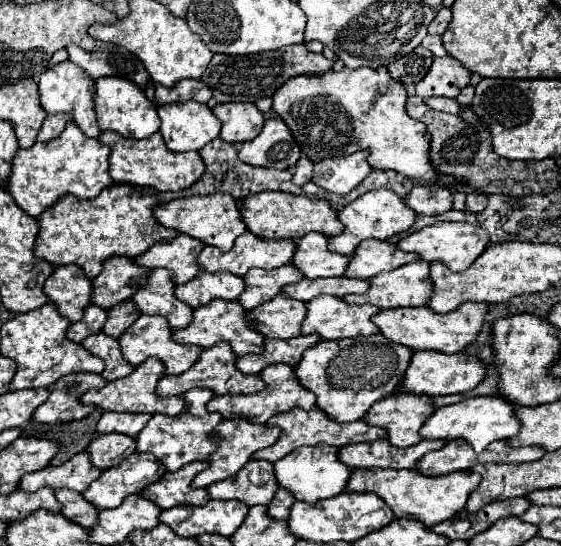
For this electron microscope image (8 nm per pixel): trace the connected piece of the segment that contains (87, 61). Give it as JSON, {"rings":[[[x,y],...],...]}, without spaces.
{"rings":[[[69,44],[67,52],[69,52],[69,60],[81,66],[93,80],[101,76],[125,76],[143,90],[151,82],[151,76],[141,64],[141,60],[137,60],[137,56],[133,56],[121,46],[107,44],[97,52],[85,52],[77,48],[77,44]]]}

